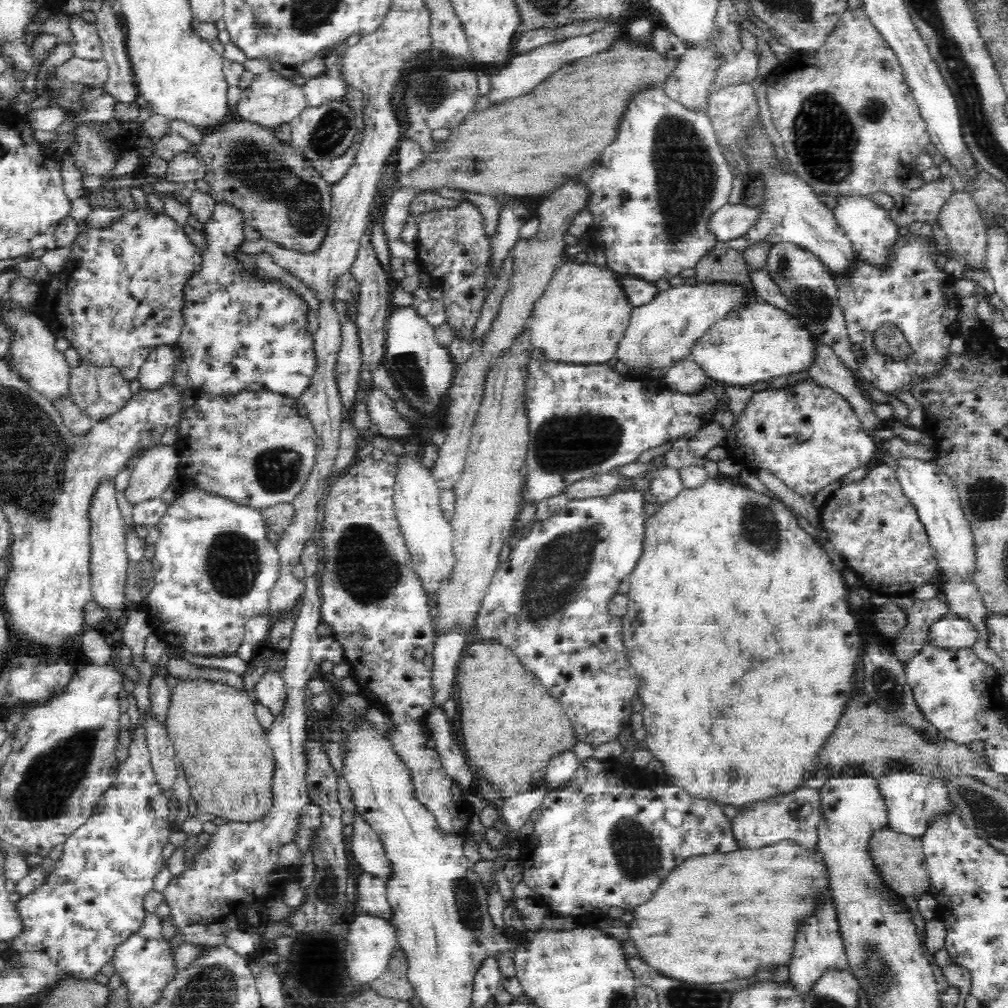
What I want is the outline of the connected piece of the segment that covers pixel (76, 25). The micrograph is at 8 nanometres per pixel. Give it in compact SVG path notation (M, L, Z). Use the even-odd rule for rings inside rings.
M79 14L69 17L74 57L90 62L104 60L104 46L95 23L87 23Z

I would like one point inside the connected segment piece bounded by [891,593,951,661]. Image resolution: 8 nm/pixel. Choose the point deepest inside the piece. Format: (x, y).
(921, 614)

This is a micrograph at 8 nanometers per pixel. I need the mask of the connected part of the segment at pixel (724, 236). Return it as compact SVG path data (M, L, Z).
M726 203L706 218L706 229L712 231L716 240L726 242L747 234L758 216L757 208L744 206L742 203Z

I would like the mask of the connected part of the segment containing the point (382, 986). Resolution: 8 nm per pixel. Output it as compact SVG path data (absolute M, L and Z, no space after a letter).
M397 949L390 959L386 972L368 986L384 998L409 1001L414 998L415 986L411 984L410 978L407 977L407 964L405 953Z

